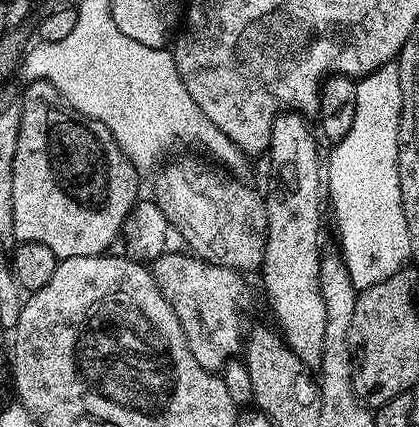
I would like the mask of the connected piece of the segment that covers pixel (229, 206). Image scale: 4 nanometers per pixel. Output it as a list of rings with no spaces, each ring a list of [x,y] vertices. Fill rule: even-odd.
[[[174,159],[167,161],[172,163],[164,162],[154,172],[153,200],[170,226],[176,232],[179,230],[180,237],[187,242],[186,250],[214,267],[228,267],[230,271],[240,273],[258,272],[263,266],[267,244],[264,196],[243,183],[210,175],[199,159]]]

